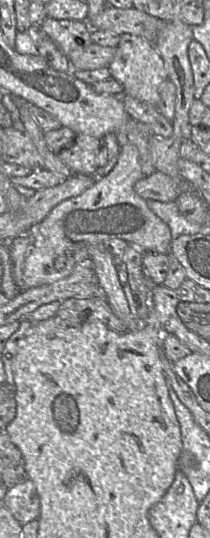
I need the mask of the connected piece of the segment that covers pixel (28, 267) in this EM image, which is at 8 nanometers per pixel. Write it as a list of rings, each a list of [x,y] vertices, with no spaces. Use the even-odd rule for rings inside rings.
[[[129,142],[121,147],[118,161],[107,175],[98,177],[95,183],[80,195],[59,203],[38,225],[33,226],[28,231],[31,234],[31,250],[25,258],[23,277],[18,287],[20,292],[68,277],[77,264],[90,259],[92,246],[103,245],[113,238],[123,239],[142,252],[170,253],[173,240],[170,227],[148,207],[147,200],[134,190],[135,183],[143,177],[139,151]]]

